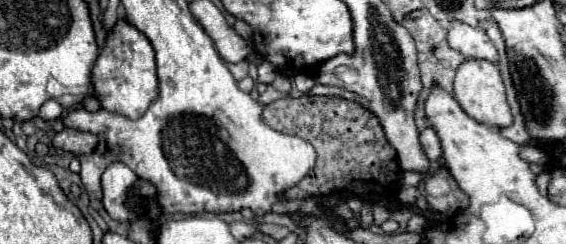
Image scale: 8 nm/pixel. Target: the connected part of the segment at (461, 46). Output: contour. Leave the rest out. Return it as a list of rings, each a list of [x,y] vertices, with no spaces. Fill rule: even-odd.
[[[453,19],[447,29],[447,43],[455,51],[463,53],[467,59],[489,59],[497,61],[497,49],[485,35],[485,31],[475,29],[463,21]]]

